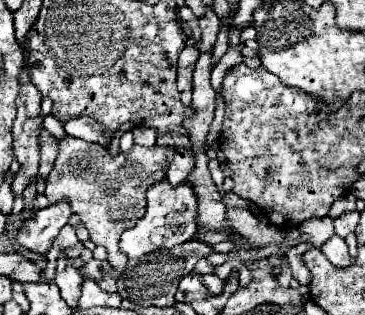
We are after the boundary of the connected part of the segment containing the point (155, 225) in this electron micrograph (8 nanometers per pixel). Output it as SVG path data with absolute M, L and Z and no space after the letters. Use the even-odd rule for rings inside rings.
M167 179L163 183L155 183L155 187L149 187L147 191L147 211L145 217L137 221L135 227L127 229L121 235L119 249L125 253L129 259L139 259L141 255L147 255L157 249L171 249L179 243L189 241L197 233L197 197L191 189L191 185L179 185L171 187Z

